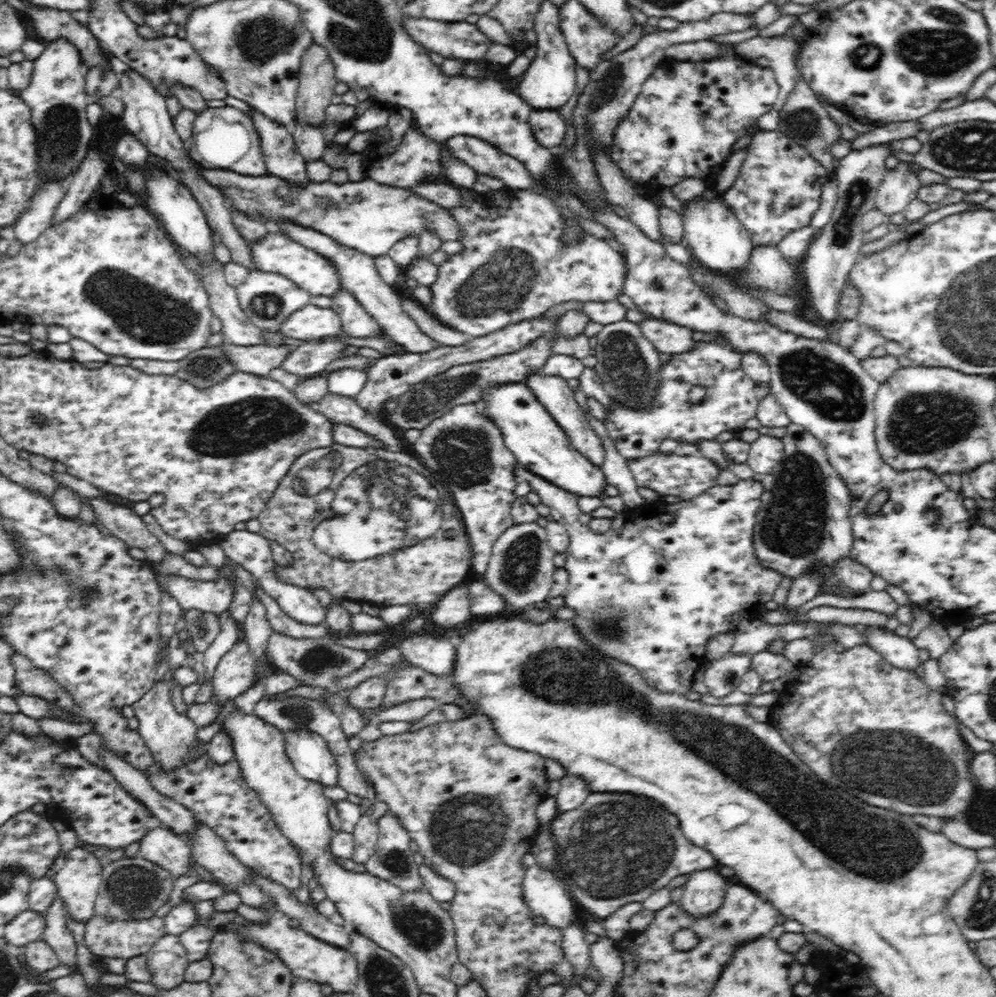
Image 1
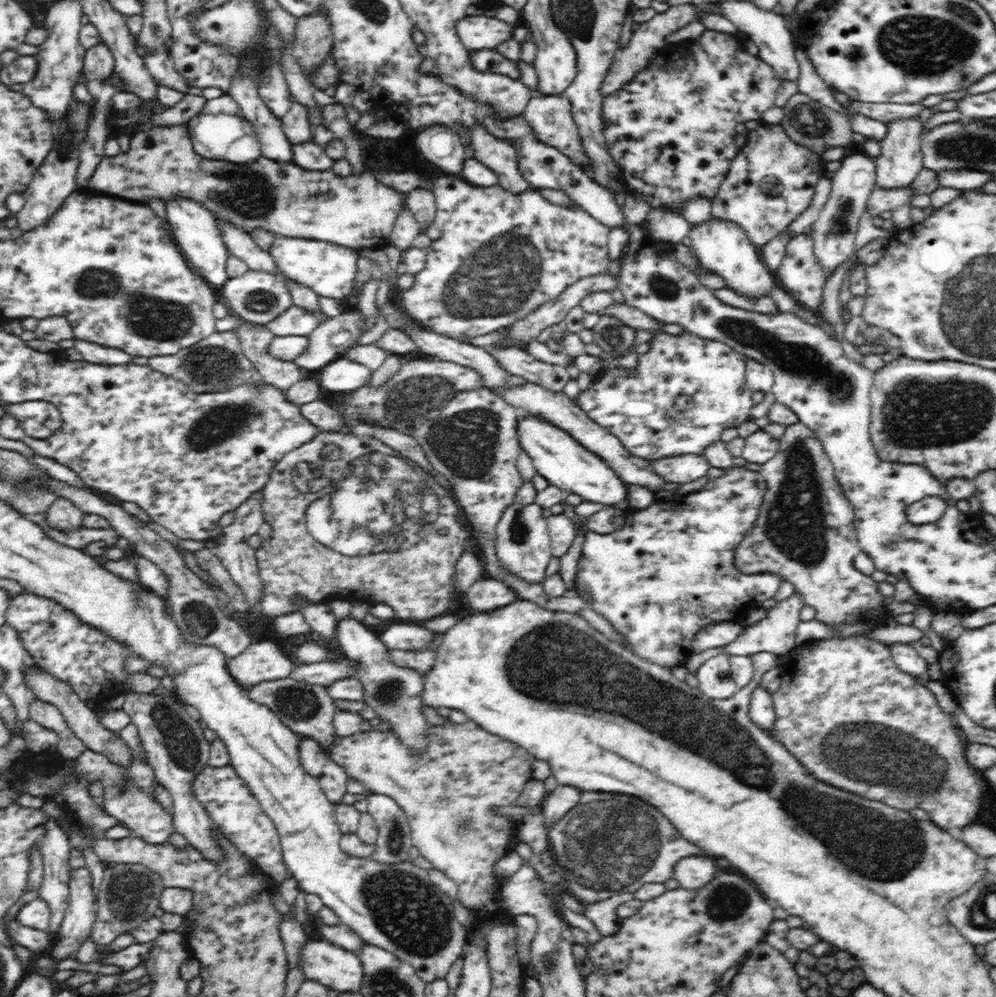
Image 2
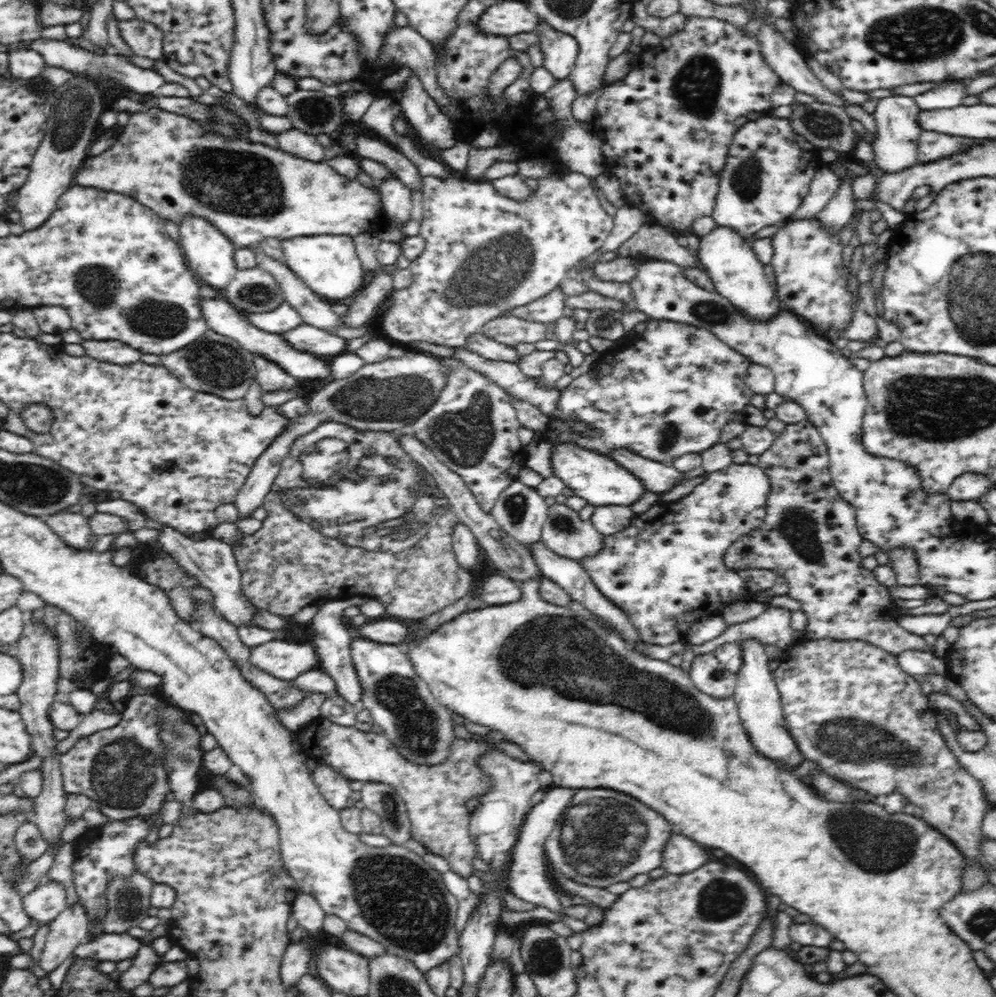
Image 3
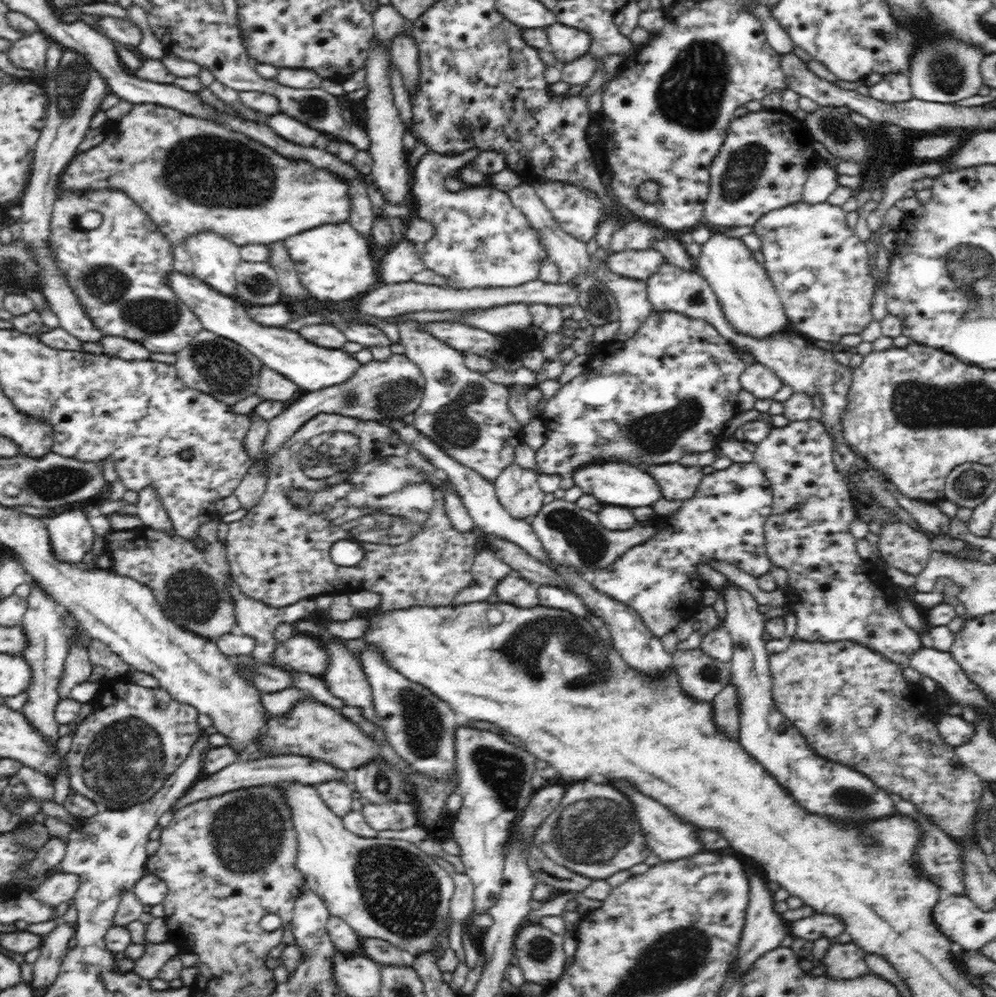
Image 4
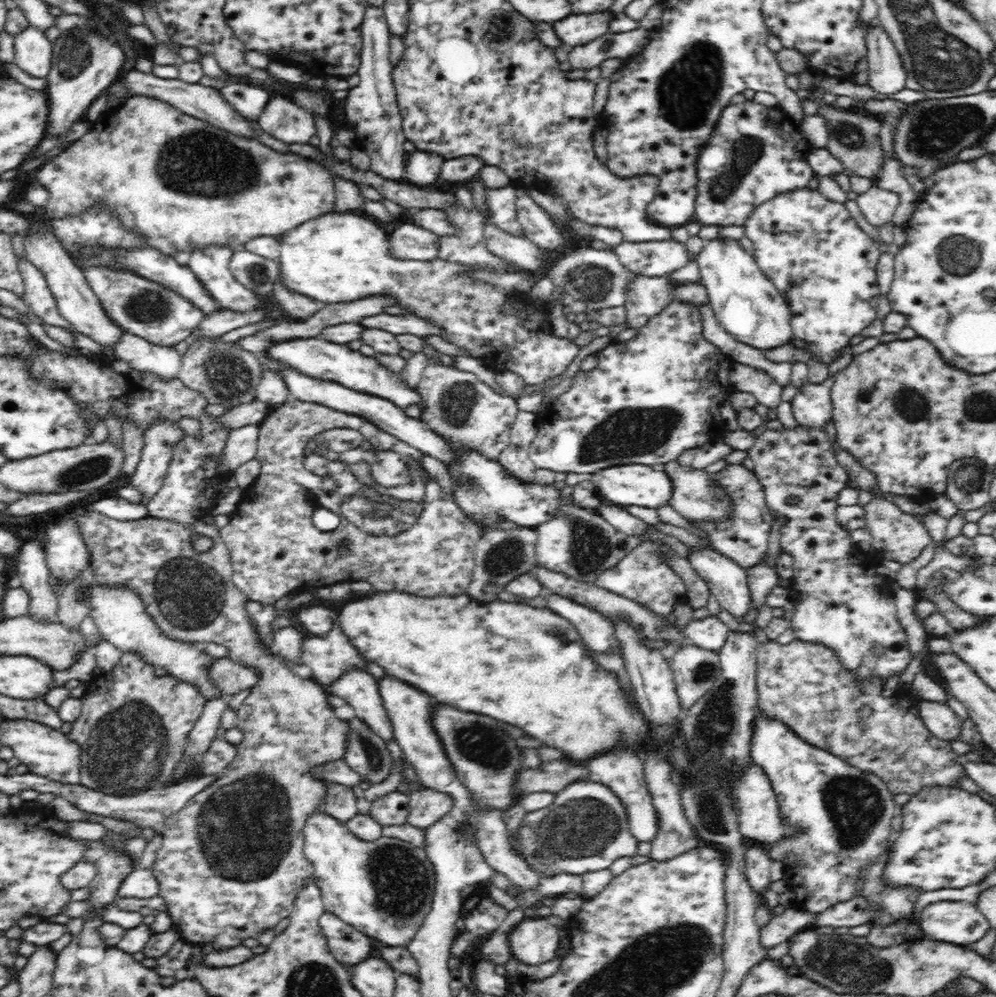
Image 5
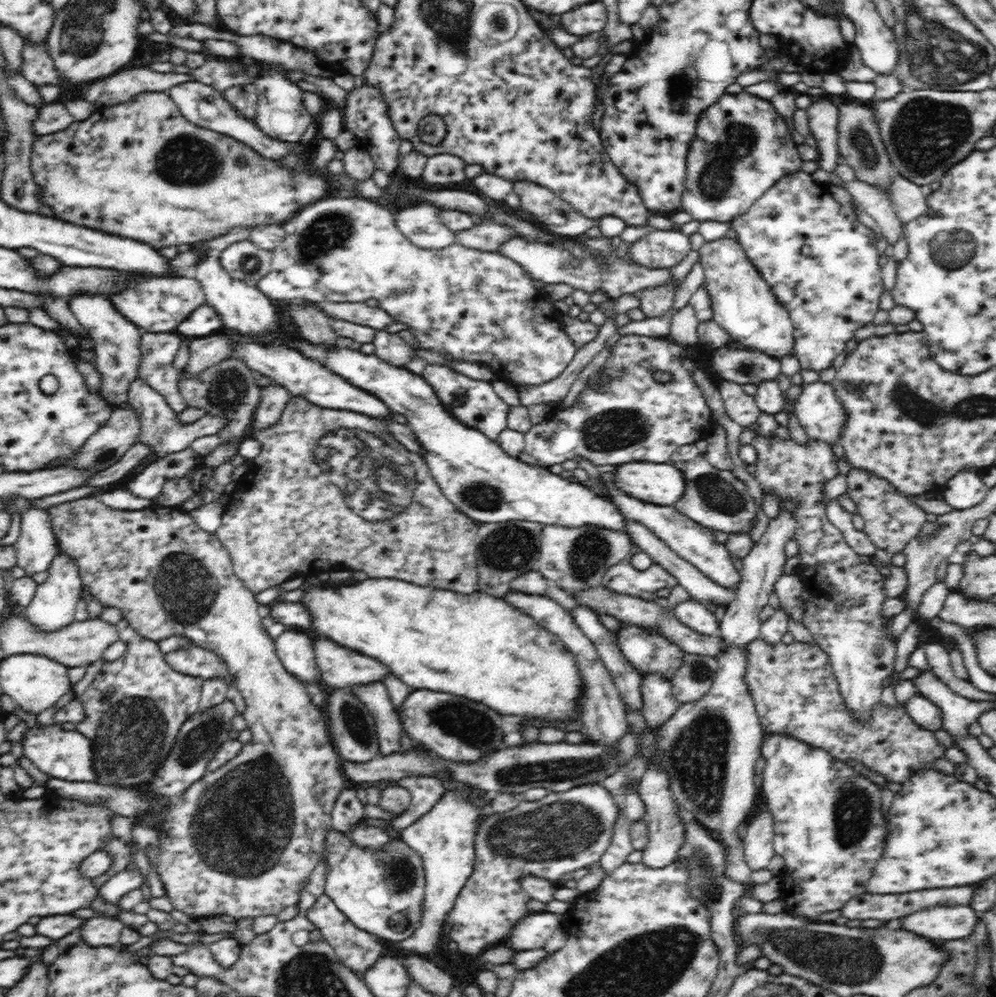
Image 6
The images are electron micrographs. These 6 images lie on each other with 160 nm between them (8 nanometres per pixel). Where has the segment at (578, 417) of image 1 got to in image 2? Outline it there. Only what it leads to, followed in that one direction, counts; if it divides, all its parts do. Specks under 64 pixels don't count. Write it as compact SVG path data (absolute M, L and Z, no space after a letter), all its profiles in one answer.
M492 348L489 353L510 374L521 376L526 382L539 384L552 392L563 392L571 379L563 366L536 360L522 348Z

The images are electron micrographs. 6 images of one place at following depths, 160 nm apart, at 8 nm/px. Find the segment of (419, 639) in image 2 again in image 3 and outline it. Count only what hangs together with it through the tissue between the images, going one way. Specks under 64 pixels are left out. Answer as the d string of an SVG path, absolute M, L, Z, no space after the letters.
M372 619L368 624L361 624L356 635L382 644L398 645L409 634L409 626L397 620Z

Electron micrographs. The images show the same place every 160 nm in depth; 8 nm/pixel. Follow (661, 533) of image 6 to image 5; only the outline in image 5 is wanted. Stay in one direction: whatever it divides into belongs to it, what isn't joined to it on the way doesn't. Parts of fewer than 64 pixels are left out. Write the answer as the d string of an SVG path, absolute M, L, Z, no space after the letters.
M708 543L702 549L690 549L688 560L707 582L711 594L716 597L721 608L730 612L734 620L743 622L746 612L752 611L746 569L720 555Z

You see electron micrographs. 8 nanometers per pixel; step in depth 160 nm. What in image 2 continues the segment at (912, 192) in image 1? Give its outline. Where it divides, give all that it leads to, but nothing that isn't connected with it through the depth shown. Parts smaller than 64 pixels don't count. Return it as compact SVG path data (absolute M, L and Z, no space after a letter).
M919 117L898 119L886 124L887 136L879 142L882 154L874 158L874 164L876 165L875 184L877 186L884 190L892 190L892 188L906 188L906 186L910 186L914 182L918 172L923 169L923 157L921 154L921 132L923 128Z

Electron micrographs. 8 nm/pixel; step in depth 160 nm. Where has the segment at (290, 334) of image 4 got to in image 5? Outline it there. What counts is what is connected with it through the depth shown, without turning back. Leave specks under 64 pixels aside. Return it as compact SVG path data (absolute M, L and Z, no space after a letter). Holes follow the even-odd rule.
M82 246L78 250L78 258L74 258L73 260L78 261L78 266L82 265L82 267L102 265L110 267L110 269L130 269L130 271L137 275L177 292L180 296L183 296L194 304L194 306L197 306L204 316L208 316L208 314L212 314L216 310L224 309L204 289L204 286L188 265L180 265L176 263L174 256L164 254L150 246L139 248L105 248L105 246L94 246L94 248L91 248L91 246ZM320 337L299 338L282 342L277 342L269 346L265 352L269 358L281 362L286 368L291 368L300 374L313 376L320 380L334 381L342 386L351 388L370 395L376 395L386 400L392 401L403 410L412 404L421 401L416 388L410 388L400 377L399 373L388 370L382 366L375 357L368 357L360 352L352 352L346 346L330 344Z

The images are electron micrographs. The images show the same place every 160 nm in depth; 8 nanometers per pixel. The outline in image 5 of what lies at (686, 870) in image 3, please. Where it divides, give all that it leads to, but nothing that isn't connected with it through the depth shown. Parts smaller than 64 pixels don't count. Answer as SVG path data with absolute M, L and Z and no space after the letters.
M622 746L620 752L598 756L594 760L590 760L588 768L590 768L589 771L593 780L612 789L612 792L624 804L630 832L639 842L646 842L649 845L650 840L654 840L658 834L658 813L656 813L656 807L652 804L652 797L650 797L648 787L646 787L642 758L637 755L634 756L630 750L624 750L624 748L627 746Z

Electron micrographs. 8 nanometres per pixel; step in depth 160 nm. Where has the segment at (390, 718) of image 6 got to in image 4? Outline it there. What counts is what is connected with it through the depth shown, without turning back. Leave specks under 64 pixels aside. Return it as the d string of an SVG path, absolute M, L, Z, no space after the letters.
M338 639L322 644L329 656L324 674L328 689L346 705L360 708L363 718L376 725L378 720L373 707L372 689L361 662Z

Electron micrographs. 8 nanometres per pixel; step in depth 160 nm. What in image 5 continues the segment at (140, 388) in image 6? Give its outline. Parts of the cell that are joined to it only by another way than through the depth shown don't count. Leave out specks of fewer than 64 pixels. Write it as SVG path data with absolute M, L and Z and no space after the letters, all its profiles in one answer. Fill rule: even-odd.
M254 400L235 407L230 407L222 416L218 416L218 421L224 427L242 428L248 425L260 425L262 420L272 412L271 405L268 403ZM158 418L144 430L144 446L131 486L142 491L141 504L147 504L162 489L164 474L168 470L172 451L185 432L178 423Z

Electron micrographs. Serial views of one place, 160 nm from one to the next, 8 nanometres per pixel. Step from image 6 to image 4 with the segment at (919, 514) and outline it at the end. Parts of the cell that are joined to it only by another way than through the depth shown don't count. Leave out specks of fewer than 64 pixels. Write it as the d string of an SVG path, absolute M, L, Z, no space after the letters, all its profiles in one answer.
M900 521L881 526L878 547L882 560L890 567L917 577L930 561L935 549L934 538Z

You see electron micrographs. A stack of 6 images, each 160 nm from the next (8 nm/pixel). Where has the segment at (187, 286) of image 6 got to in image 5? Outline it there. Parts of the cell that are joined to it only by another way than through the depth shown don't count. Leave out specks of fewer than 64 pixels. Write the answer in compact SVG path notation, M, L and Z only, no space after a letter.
M80 265L79 268L109 319L126 333L140 336L152 344L175 346L182 340L190 340L190 334L204 318L197 306L177 292L137 275L130 269L110 269L102 265Z

